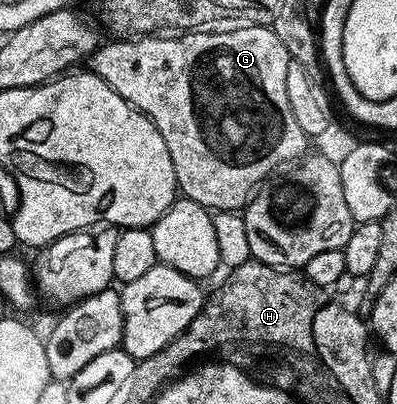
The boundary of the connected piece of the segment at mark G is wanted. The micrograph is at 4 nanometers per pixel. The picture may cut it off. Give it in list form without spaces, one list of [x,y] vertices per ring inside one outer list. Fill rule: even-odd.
[[[246,26],[234,29],[232,32],[218,30],[189,30],[187,33],[155,33],[141,35],[137,38],[121,38],[116,43],[101,42],[90,56],[91,74],[97,75],[114,93],[131,103],[136,110],[141,111],[162,133],[162,141],[166,141],[166,149],[170,149],[170,161],[174,165],[176,185],[179,194],[186,199],[192,199],[198,205],[207,207],[213,212],[240,211],[252,198],[254,192],[263,184],[269,175],[281,165],[291,165],[309,150],[310,136],[304,132],[302,125],[294,117],[294,109],[290,109],[290,97],[286,97],[286,69],[290,62],[286,53],[286,45],[278,41],[275,30],[271,26]]]

